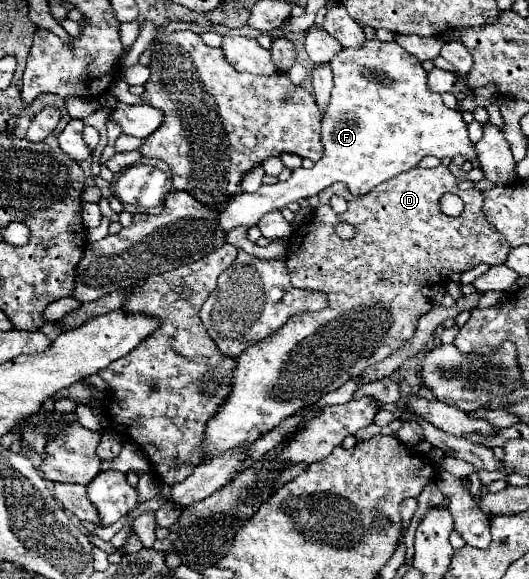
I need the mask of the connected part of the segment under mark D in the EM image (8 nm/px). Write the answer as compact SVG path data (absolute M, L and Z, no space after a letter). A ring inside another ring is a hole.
M446 165L434 169L414 167L404 175L396 175L370 193L354 197L344 183L334 183L320 191L320 205L314 209L310 221L298 225L292 231L288 243L286 267L290 281L300 289L320 289L328 295L330 305L320 313L294 315L280 331L272 333L268 339L248 347L238 359L232 371L232 389L226 401L220 405L216 415L208 421L202 451L206 457L216 457L232 449L248 449L258 437L272 431L286 417L294 415L306 405L314 405L326 393L338 389L350 377L360 375L372 363L388 357L392 351L400 349L418 327L418 319L430 311L432 303L420 293L420 287L442 283L450 271L468 271L480 263L500 265L506 261L510 251L508 241L496 231L482 213L482 193L478 189L462 191L458 189L456 177L448 171ZM444 193L460 195L464 201L464 211L458 217L448 217L440 209L440 197ZM340 195L348 201L346 213L338 215L330 209L328 199ZM338 223L350 223L356 229L352 239L342 239L336 235ZM380 279L388 279L388 285L380 285Z

